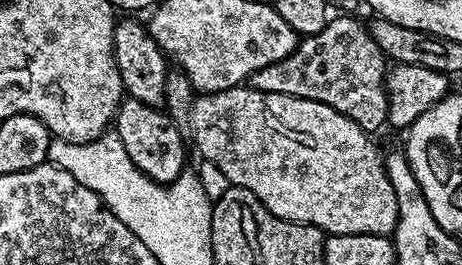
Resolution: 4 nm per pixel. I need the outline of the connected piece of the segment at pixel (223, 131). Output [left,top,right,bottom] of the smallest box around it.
[193,86,399,236]

